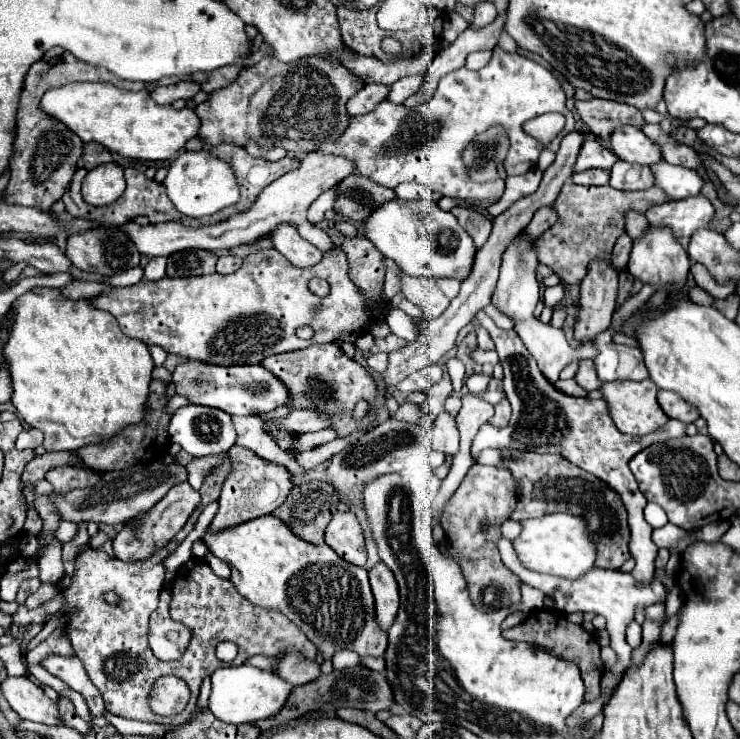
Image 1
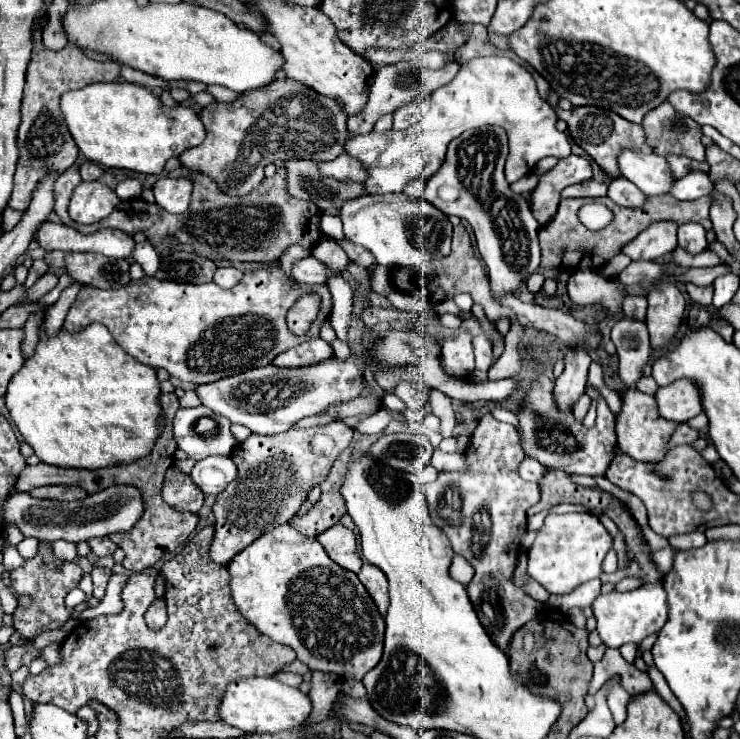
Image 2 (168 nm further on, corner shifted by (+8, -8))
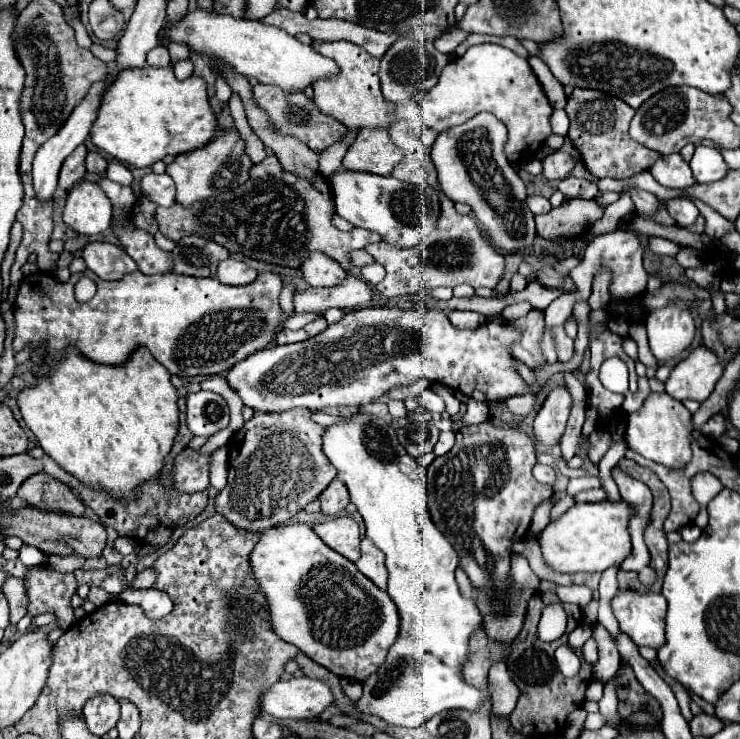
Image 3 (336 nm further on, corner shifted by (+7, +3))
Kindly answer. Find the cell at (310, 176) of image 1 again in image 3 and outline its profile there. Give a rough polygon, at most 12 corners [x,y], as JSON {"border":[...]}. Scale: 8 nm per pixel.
{"border":[[361,128],[341,168],[387,176],[405,152]]}

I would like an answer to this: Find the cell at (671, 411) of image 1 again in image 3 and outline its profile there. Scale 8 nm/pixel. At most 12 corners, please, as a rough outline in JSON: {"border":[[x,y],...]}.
{"border":[[705,346],[681,360],[665,382],[679,400],[703,402],[723,374]]}

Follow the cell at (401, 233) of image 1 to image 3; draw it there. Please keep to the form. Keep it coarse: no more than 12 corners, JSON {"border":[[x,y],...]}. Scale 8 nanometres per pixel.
{"border":[[367,172],[331,176],[335,212],[413,248],[439,220],[433,188]]}

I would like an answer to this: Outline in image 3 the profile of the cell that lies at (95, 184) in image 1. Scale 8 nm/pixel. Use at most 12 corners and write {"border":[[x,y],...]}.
{"border":[[83,180],[65,200],[63,220],[79,234],[111,226],[111,200]]}

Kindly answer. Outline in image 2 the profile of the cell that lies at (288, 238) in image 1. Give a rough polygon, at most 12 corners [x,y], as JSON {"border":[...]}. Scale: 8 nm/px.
{"border":[[316,257],[300,259],[292,275],[298,283],[328,281],[328,267]]}

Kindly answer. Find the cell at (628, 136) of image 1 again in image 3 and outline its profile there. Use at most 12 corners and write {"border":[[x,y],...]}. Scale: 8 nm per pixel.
{"border":[[681,154],[659,156],[649,168],[667,188],[695,184]]}

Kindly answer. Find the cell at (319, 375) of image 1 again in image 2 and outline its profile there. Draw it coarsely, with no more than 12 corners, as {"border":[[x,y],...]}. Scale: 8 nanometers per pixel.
{"border":[[320,337],[308,339],[274,359],[276,367],[304,367],[334,355]]}

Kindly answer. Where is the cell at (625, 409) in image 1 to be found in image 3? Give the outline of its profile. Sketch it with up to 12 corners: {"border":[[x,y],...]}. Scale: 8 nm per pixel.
{"border":[[651,392],[625,442],[667,468],[691,460],[691,412]]}

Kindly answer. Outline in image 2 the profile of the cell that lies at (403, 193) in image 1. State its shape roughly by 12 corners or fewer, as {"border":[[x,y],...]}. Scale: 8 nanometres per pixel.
{"border":[[416,177],[404,187],[412,199],[424,195],[426,177]]}

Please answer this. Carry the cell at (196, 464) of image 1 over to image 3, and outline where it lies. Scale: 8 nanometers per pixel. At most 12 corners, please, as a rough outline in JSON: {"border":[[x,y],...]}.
{"border":[[225,446],[209,456],[209,480],[217,490],[227,482]]}

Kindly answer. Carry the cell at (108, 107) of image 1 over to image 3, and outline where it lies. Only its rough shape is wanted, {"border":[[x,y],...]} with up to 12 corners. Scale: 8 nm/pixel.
{"border":[[171,66],[107,84],[89,138],[145,168],[215,136],[207,84]]}

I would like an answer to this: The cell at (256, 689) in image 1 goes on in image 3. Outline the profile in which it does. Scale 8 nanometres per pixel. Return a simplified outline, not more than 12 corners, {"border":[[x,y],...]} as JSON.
{"border":[[291,678],[263,692],[277,718],[315,718],[333,694],[313,678]]}

